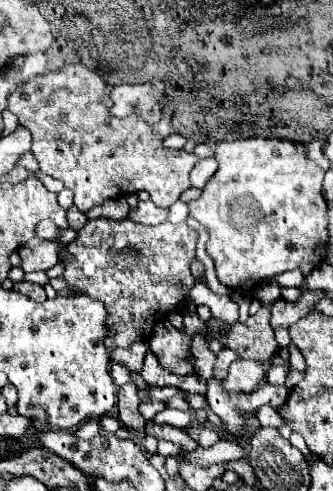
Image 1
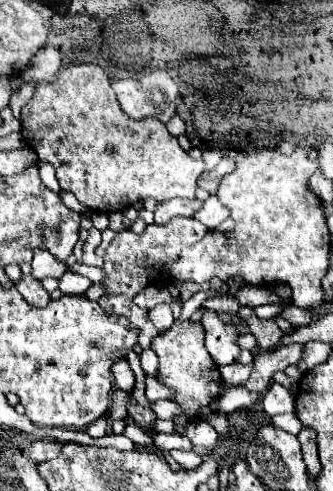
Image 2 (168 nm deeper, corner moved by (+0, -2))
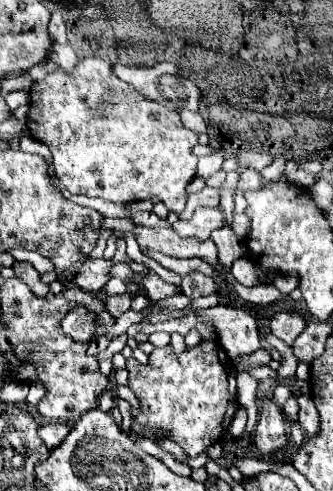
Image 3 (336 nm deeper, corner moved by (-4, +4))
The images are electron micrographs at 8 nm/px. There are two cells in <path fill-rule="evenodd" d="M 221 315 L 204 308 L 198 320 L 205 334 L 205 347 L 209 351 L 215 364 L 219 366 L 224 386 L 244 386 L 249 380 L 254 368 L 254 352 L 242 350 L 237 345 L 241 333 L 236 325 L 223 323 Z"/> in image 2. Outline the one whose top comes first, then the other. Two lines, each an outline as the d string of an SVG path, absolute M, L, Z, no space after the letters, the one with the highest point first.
M204 308L201 318L198 320L205 334L205 347L209 351L217 366L231 365L240 359L242 348L237 345L237 339L241 333L236 325L223 323L221 315L215 311Z
M242 350L240 359L237 362L219 367L221 378L224 386L244 386L245 382L249 380L254 368L254 352Z

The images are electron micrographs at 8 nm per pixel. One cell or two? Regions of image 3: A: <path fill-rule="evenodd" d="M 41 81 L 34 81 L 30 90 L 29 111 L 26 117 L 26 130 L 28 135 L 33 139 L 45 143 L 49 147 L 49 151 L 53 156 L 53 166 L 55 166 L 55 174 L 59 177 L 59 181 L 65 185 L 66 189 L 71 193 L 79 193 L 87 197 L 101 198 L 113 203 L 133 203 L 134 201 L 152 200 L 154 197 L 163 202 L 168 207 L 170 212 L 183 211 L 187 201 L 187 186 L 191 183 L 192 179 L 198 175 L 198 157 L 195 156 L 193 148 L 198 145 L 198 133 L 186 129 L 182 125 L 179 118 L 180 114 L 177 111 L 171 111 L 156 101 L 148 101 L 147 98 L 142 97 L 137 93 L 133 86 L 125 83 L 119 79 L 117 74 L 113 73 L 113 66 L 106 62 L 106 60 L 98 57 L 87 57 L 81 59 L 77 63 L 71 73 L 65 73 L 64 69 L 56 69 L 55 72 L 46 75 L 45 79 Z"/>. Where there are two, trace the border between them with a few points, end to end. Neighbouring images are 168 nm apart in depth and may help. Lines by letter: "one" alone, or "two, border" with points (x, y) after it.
A: one

